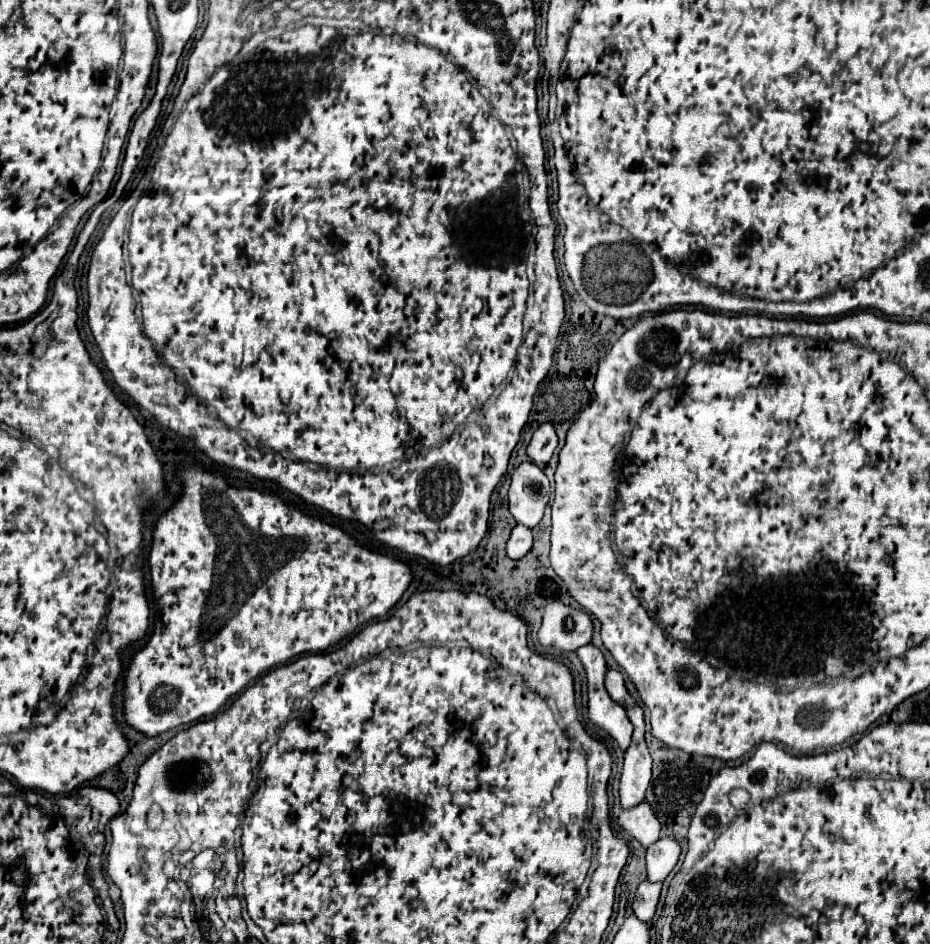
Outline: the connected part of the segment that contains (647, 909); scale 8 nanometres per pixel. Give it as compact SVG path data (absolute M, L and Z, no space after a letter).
M643 881L635 893L633 899L633 913L637 915L637 919L649 923L655 915L657 909L657 901L659 901L659 893L661 893L661 883L651 883L651 881Z

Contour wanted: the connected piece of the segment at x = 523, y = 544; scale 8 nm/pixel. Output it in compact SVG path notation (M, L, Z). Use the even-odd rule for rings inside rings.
M515 525L511 531L511 537L507 541L507 557L513 561L521 559L523 555L529 553L531 543L533 543L533 533L523 525Z

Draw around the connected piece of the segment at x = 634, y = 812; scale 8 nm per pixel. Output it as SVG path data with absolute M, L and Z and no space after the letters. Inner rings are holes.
M647 801L639 803L635 809L625 809L619 815L619 825L633 837L637 839L643 847L653 845L659 839L661 825L657 817L653 815L651 807Z

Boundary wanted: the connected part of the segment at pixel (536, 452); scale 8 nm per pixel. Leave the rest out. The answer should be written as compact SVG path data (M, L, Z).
M543 423L535 433L533 433L533 439L531 443L527 445L527 455L533 463L537 465L543 465L551 459L553 451L557 447L557 435L555 435L555 429L551 423Z

